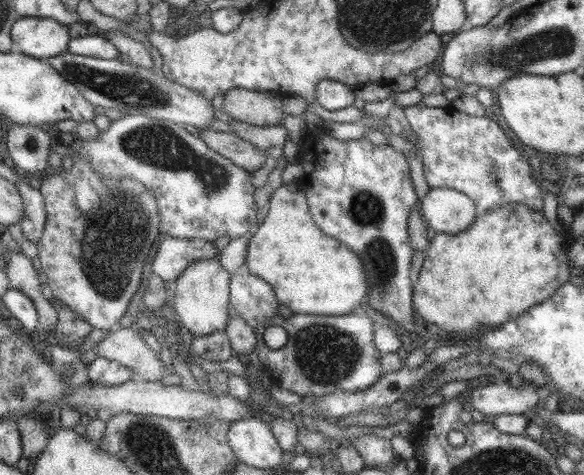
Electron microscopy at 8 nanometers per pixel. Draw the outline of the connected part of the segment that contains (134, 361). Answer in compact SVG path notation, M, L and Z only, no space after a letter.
M113 328L93 348L97 356L116 361L121 367L141 375L145 381L155 382L166 375L159 357L131 328Z

